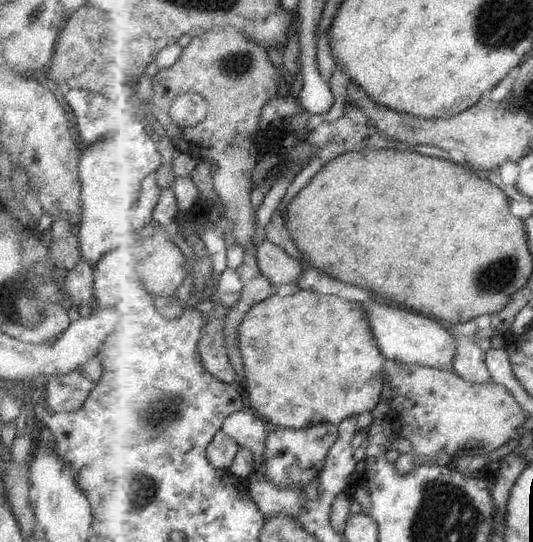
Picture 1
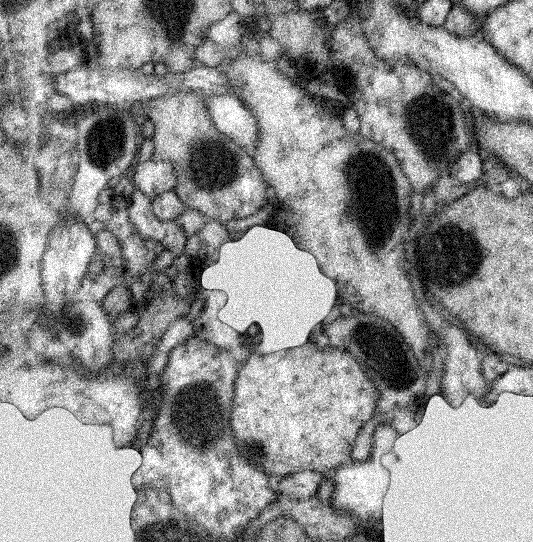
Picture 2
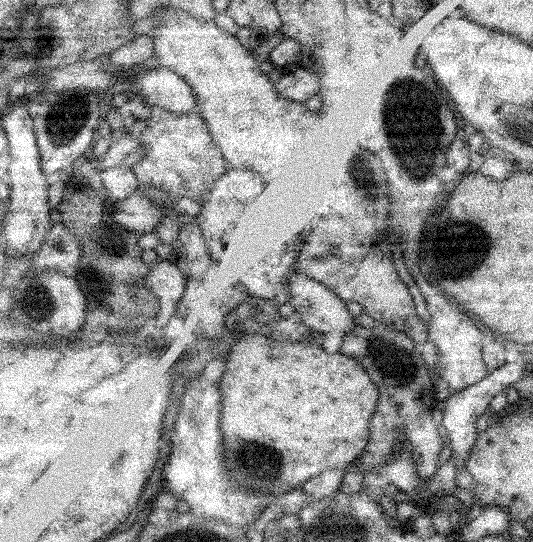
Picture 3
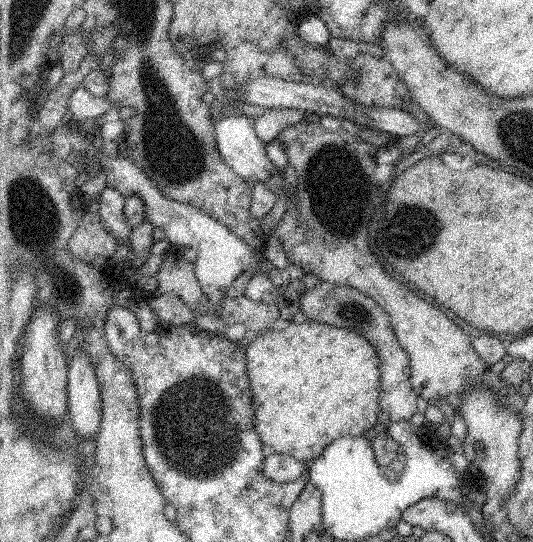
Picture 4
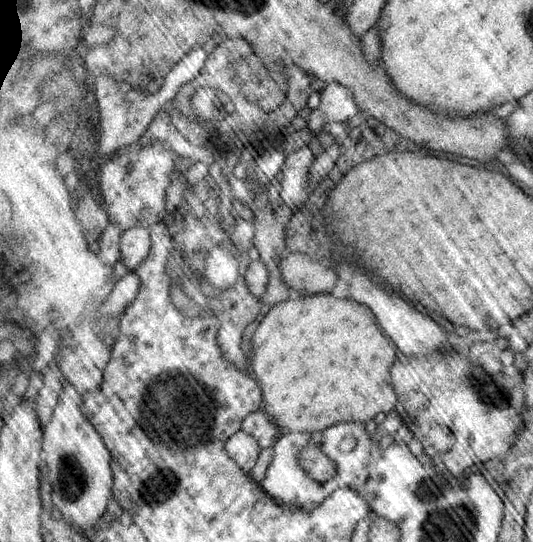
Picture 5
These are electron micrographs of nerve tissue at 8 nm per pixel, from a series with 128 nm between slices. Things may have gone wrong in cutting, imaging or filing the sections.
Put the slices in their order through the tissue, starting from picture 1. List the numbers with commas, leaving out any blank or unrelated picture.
1, 5, 4, 2, 3

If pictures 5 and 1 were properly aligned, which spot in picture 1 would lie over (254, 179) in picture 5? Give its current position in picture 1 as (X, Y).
(230, 178)

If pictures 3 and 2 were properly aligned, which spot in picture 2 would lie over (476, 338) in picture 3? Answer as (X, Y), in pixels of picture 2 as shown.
(470, 346)

